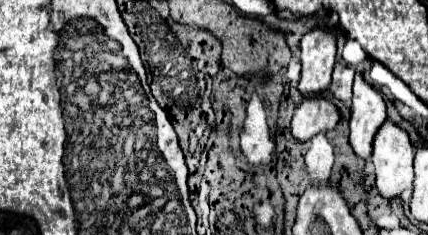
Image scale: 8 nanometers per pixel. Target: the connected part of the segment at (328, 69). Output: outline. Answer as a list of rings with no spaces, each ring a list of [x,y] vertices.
[[[314,29],[300,41],[302,79],[298,91],[304,97],[320,97],[332,83],[336,59],[336,39],[326,29]]]

